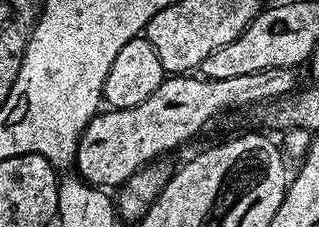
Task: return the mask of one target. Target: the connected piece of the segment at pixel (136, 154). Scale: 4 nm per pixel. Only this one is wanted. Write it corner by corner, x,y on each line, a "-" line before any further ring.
290,66
289,68
265,68
265,72
244,72
242,76
233,76
229,80
213,80
202,76
164,77
157,92
153,92
149,100
137,104
137,108
108,109
106,112
96,114
91,119
91,123
83,129
83,135
79,137
79,147
73,156
73,166
79,169
78,177
90,185
100,188
118,188
125,180
129,180
129,176
133,176
133,172
162,159
170,150
185,145
194,134
202,132
206,122
213,121
218,114
223,114
226,110
239,110
242,106
253,108
258,104
273,102
276,98
287,97
300,85
299,73
296,67

